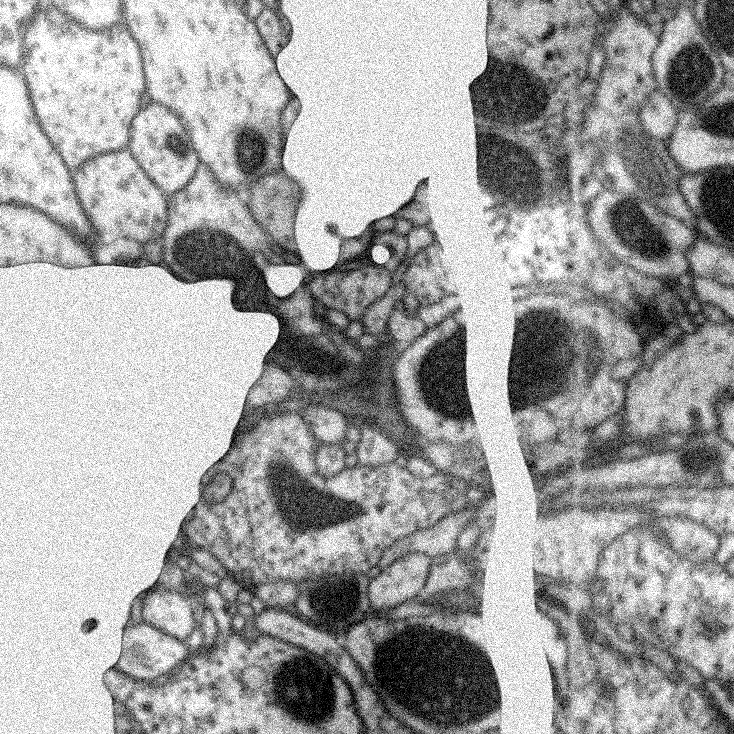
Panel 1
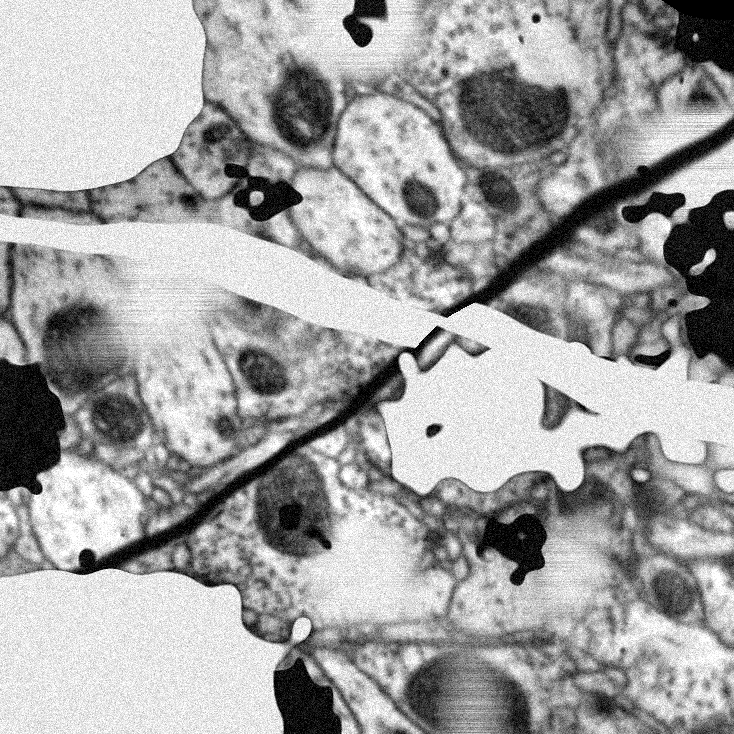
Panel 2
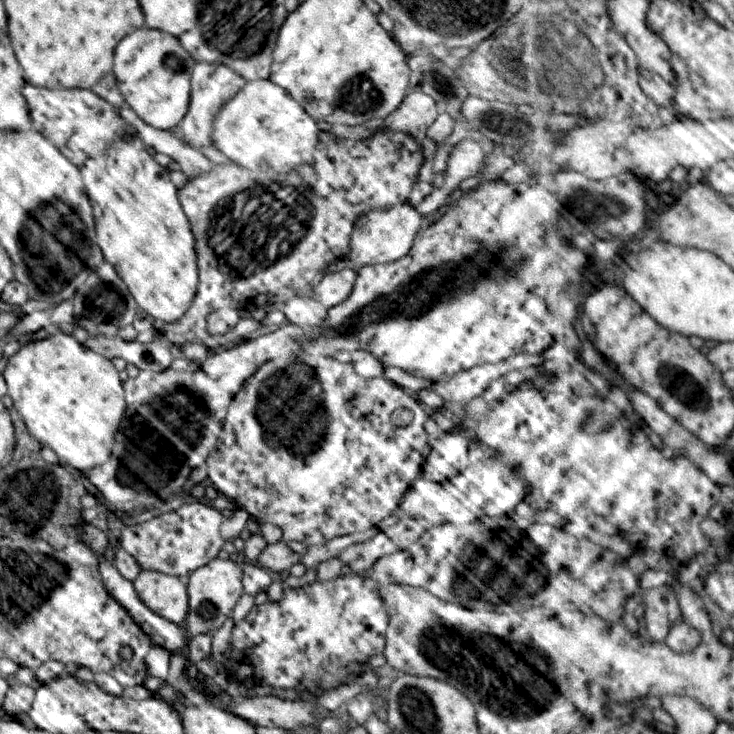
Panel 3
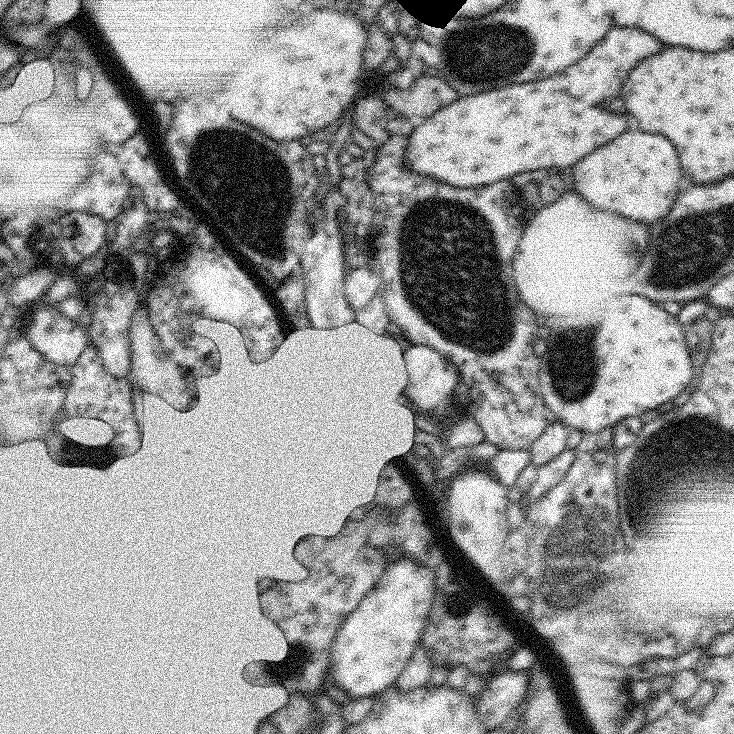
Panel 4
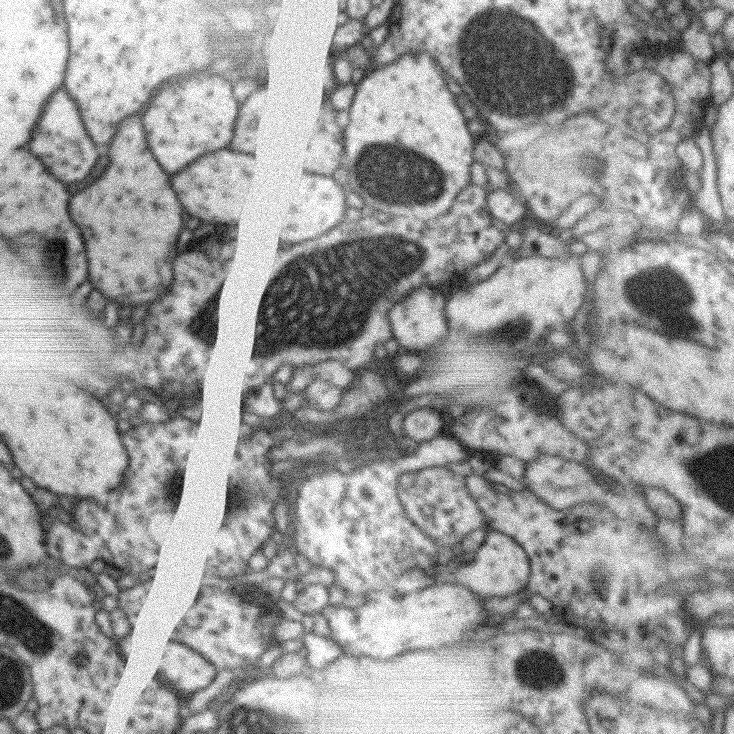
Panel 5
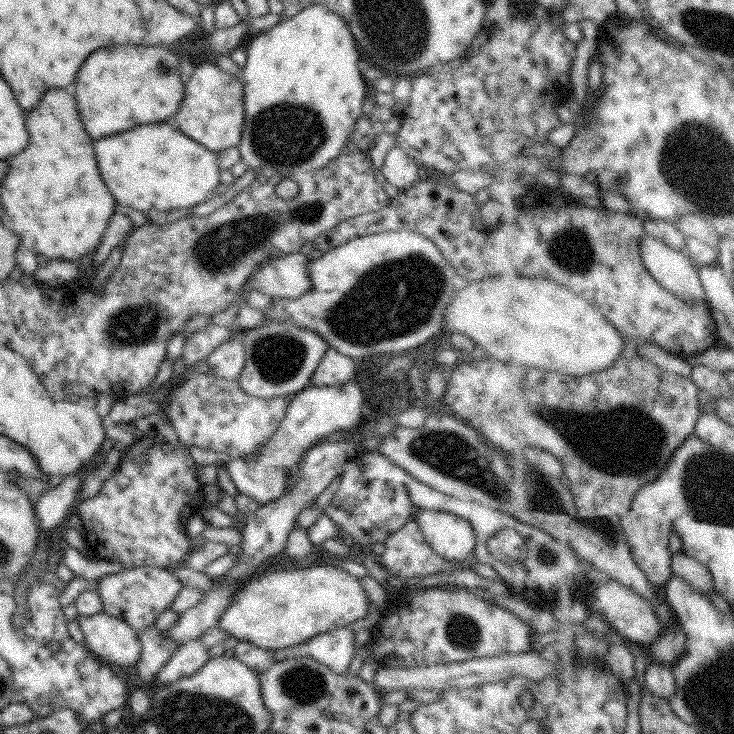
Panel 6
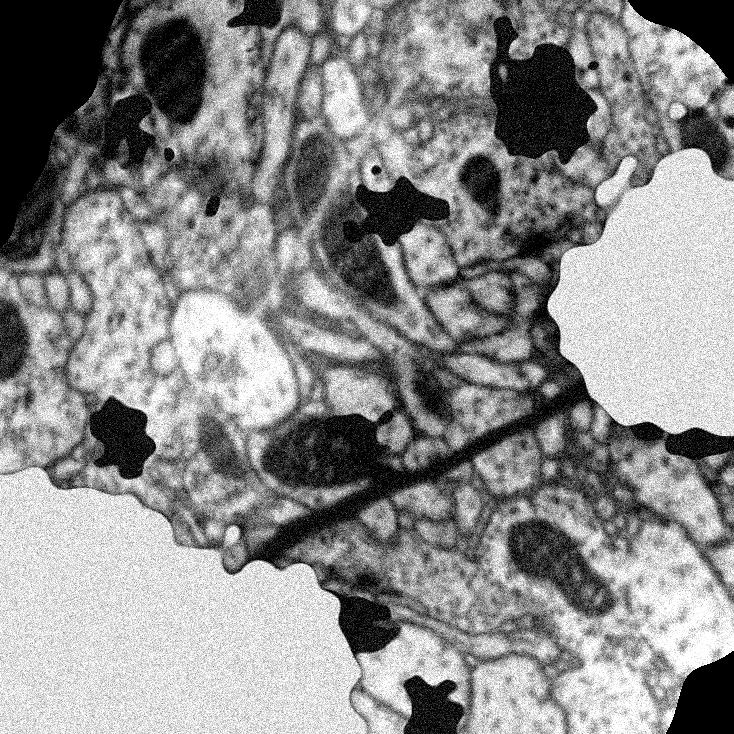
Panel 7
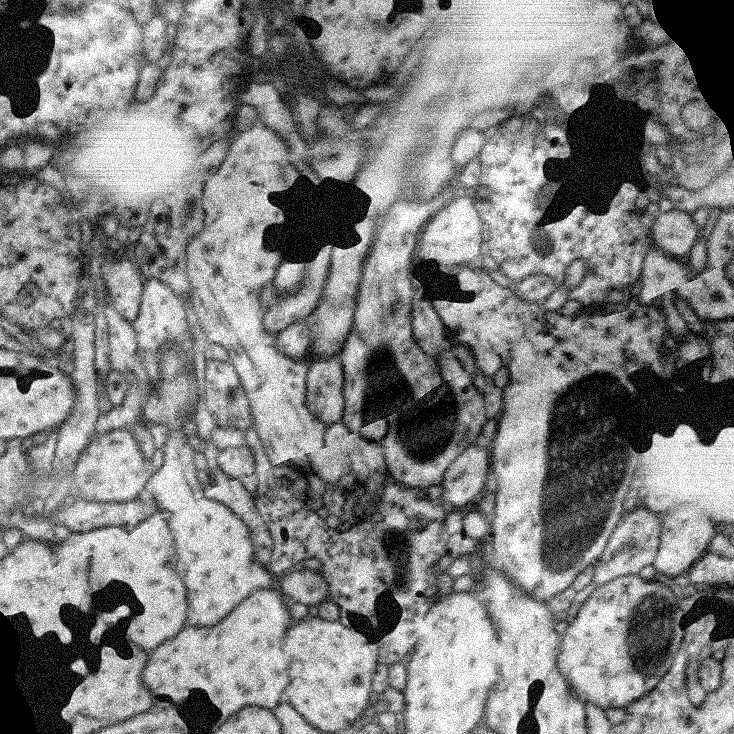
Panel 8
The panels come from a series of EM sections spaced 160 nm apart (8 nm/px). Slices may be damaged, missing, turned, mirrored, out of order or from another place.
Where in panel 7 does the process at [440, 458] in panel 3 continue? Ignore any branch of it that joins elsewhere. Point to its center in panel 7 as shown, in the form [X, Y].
[430, 262]

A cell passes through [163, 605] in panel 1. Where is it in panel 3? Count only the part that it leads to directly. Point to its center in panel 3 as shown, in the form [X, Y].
[213, 590]

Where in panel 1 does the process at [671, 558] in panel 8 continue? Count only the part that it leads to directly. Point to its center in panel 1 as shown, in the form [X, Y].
[143, 652]

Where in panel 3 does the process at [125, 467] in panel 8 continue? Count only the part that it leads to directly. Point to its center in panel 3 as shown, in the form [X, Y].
[212, 87]

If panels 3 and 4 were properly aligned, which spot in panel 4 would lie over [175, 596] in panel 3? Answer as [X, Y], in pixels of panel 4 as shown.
[110, 140]

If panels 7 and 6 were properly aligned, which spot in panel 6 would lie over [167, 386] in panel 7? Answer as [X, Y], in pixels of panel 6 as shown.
[539, 253]

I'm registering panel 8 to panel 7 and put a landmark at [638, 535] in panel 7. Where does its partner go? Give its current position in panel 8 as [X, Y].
[477, 582]

